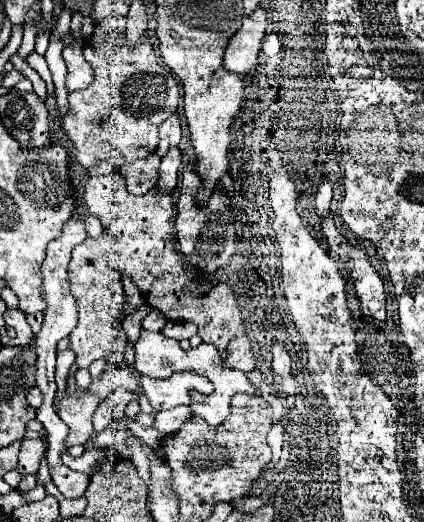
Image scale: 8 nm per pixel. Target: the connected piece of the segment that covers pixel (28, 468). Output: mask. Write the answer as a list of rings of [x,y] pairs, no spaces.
[[[24,439],[19,454],[17,470],[23,476],[35,475],[43,457],[45,457],[43,439]]]

